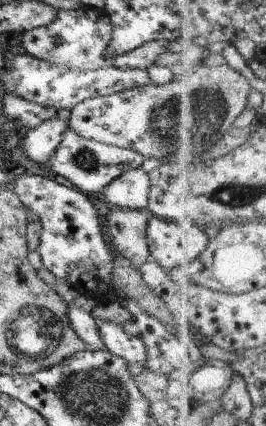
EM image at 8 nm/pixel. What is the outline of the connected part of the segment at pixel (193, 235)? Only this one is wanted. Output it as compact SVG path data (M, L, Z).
M152 215L146 222L145 240L149 259L165 271L180 261L194 261L210 243L210 237L192 223L170 223Z

